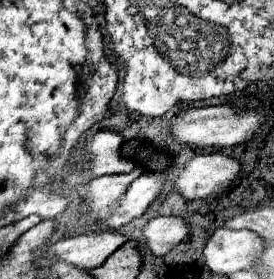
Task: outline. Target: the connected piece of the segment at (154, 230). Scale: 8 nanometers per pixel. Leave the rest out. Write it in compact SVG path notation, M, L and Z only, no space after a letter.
M158 216L152 218L144 228L146 246L156 256L164 256L188 236L190 236L190 222L180 216Z

